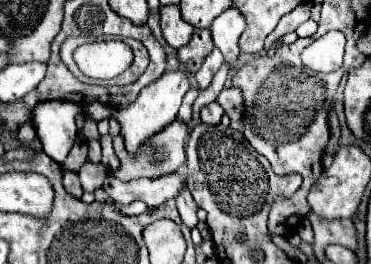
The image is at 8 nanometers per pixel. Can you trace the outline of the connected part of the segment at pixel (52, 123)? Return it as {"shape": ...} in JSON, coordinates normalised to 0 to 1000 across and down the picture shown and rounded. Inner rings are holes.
{"shape":[[[175,379],[105,386],[89,409],[89,477],[111,523],[116,576],[159,621],[170,621],[202,538],[208,424],[213,424],[213,394]]]}

